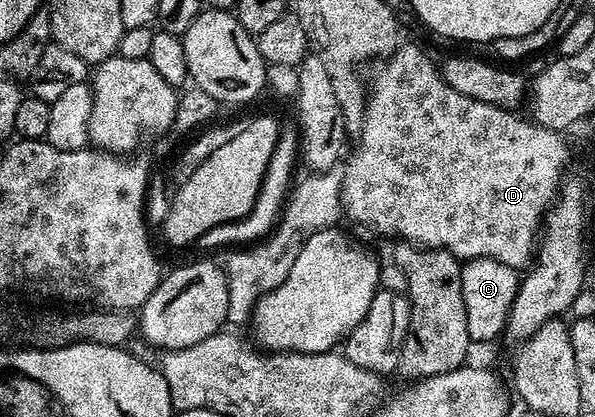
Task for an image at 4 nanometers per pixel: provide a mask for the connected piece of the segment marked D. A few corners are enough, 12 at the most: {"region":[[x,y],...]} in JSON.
{"region":[[417,44],[371,76],[341,211],[518,270],[560,131],[459,94]]}

